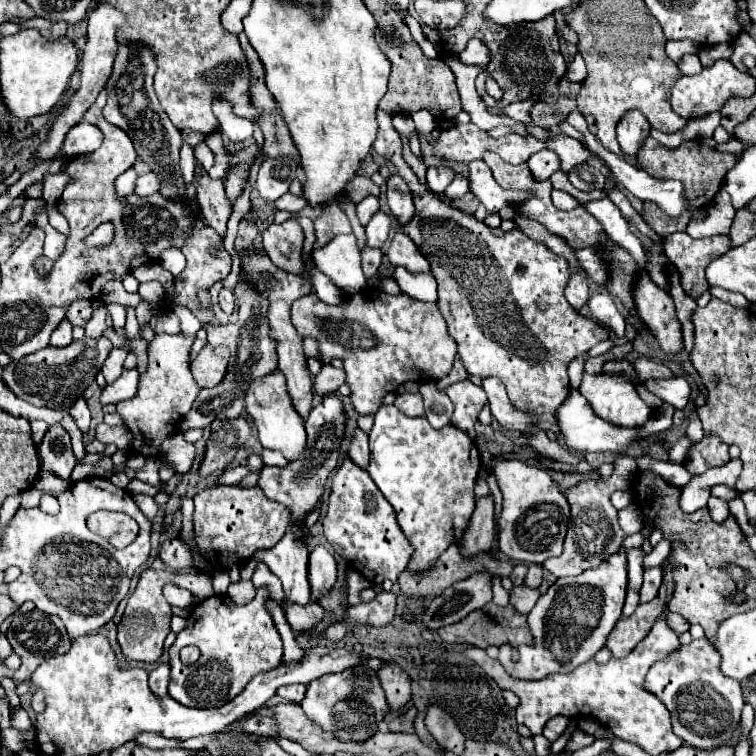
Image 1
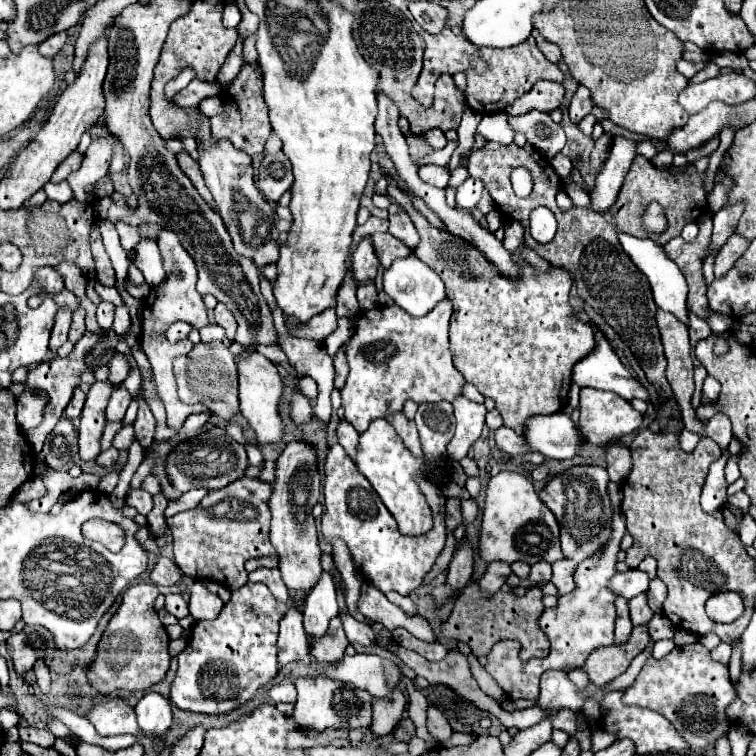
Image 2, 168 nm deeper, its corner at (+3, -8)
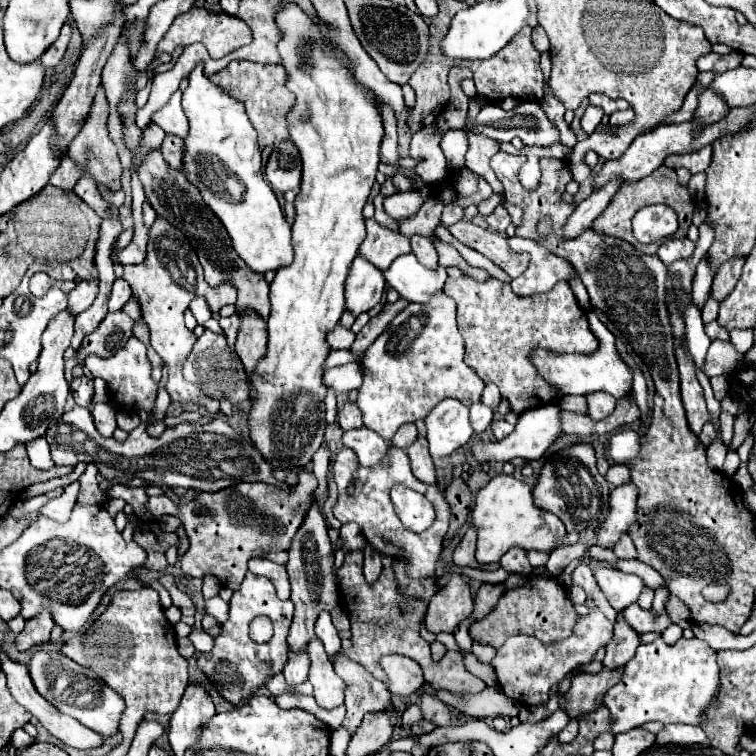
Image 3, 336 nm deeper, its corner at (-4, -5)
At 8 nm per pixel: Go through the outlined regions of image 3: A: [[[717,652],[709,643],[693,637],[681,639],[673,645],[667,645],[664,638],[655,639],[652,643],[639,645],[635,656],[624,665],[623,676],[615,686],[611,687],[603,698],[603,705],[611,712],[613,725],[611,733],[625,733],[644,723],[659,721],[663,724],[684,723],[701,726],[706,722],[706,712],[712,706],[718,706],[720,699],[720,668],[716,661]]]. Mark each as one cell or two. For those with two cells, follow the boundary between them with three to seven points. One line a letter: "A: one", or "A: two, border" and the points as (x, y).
A: one

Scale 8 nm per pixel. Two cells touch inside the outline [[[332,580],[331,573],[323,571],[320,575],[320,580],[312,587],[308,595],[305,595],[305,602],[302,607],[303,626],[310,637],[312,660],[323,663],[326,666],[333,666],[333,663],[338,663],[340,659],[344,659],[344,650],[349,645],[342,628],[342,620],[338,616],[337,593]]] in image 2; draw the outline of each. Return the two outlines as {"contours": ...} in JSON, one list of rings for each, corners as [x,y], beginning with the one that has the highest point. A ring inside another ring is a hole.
{"contours":[[[[323,571],[312,587],[302,607],[303,626],[309,637],[320,639],[326,635],[329,622],[339,614],[335,584],[331,573]]],[[[335,616],[330,620],[326,635],[320,639],[310,638],[310,649],[312,660],[323,663],[326,666],[333,666],[333,663],[344,659],[344,650],[349,645],[349,641],[344,634],[340,616]]]]}

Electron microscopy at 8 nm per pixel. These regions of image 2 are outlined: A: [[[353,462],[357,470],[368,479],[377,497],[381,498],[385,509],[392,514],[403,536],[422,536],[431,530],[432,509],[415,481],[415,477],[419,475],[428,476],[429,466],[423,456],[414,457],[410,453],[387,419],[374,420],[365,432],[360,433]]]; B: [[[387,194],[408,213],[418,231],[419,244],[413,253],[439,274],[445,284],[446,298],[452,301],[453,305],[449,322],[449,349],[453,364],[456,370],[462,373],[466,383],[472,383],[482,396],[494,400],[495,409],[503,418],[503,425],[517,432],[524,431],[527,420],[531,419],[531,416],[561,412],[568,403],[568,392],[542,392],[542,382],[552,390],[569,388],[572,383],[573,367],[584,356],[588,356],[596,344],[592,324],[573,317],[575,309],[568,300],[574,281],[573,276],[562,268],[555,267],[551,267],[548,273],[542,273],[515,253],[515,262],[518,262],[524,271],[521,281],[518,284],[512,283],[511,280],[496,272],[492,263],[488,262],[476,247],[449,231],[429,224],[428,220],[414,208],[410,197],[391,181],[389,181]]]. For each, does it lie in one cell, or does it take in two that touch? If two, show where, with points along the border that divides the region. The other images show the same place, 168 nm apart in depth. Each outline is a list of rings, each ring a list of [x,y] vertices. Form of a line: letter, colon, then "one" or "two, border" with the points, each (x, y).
A: one
B: one

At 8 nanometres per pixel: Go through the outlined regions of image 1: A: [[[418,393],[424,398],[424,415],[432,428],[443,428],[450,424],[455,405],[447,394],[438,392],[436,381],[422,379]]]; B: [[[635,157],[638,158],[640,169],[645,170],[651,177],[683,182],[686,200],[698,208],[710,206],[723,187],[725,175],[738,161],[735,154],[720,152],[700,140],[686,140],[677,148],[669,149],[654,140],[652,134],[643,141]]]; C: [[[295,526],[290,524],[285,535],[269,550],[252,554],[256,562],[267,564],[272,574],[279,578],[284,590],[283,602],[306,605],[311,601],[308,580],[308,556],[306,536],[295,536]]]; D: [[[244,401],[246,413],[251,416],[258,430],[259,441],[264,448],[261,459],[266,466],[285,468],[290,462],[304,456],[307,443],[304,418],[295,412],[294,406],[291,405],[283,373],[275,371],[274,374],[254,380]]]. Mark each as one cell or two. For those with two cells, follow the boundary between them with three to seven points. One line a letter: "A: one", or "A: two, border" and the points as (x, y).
A: one
B: one
C: one
D: two, border (264, 448), (278, 451), (289, 462)

